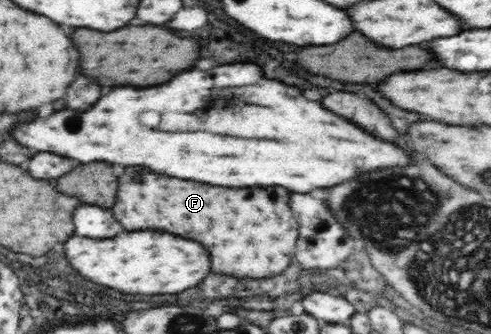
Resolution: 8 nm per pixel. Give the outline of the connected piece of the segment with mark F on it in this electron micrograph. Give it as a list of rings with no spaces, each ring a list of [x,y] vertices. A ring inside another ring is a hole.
[[[127,167],[123,175],[119,175],[119,195],[113,205],[115,219],[127,229],[163,229],[185,239],[195,239],[205,245],[211,257],[211,269],[217,273],[233,275],[233,277],[273,277],[285,271],[293,259],[298,246],[299,224],[289,207],[291,193],[283,187],[211,187],[207,183],[197,181],[181,181],[167,179],[165,175],[155,175],[145,167]]]

